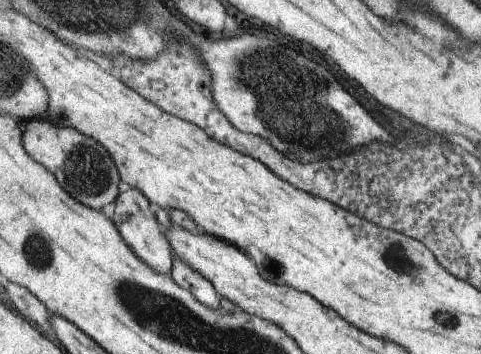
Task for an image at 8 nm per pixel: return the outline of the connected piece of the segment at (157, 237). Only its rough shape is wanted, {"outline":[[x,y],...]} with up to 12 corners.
{"outline":[[118,196],[115,225],[146,264],[171,274],[174,252],[148,198]]}

